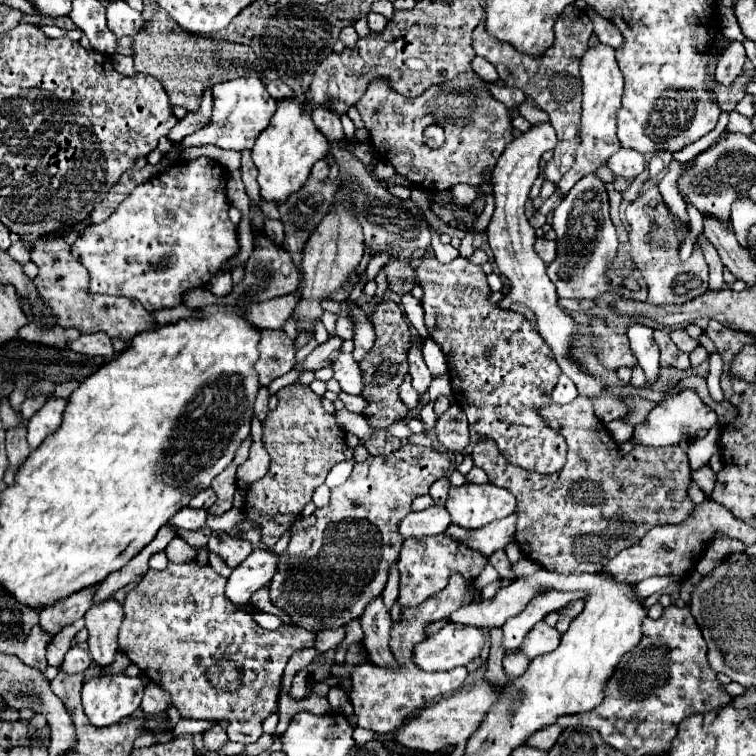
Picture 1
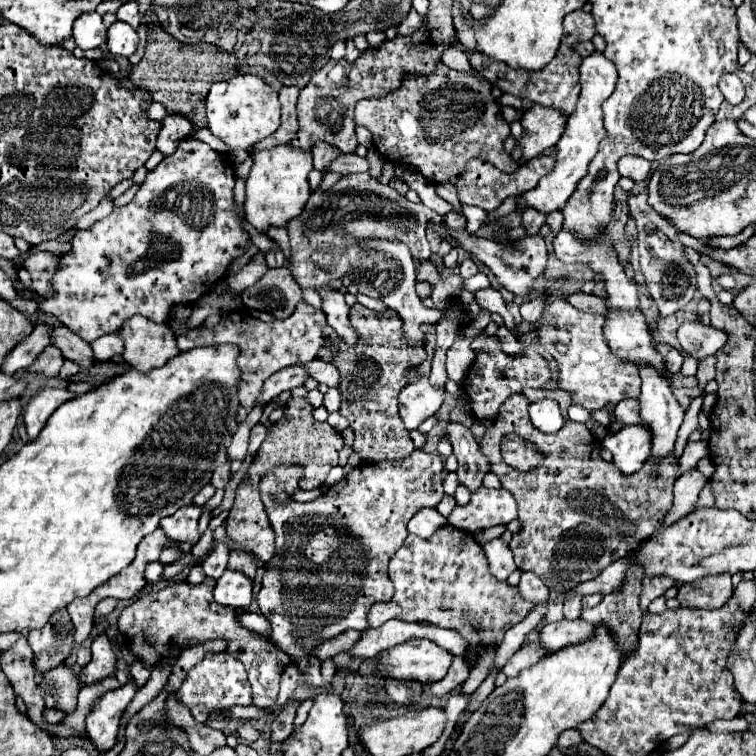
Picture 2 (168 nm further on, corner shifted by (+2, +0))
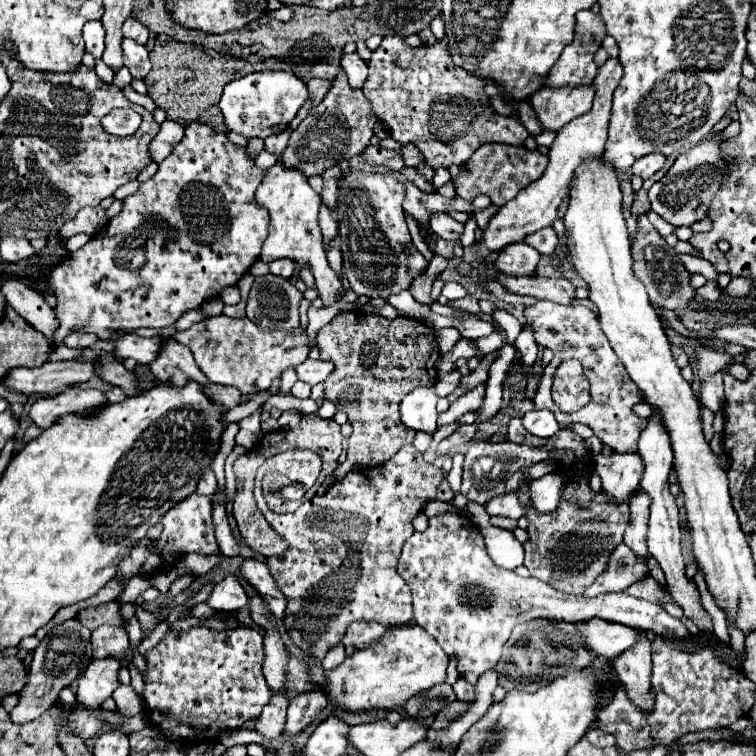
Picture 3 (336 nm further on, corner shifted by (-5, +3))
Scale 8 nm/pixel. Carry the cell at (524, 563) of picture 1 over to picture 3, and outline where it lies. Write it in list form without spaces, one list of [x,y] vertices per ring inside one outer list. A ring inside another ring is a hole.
[[[469,501],[467,509],[469,509],[471,515],[475,515],[473,521],[485,537],[487,553],[493,559],[493,563],[499,565],[501,569],[509,569],[509,571],[517,569],[523,563],[523,547],[515,539],[515,535],[507,529],[493,527],[489,523],[489,515],[483,511],[483,505]]]

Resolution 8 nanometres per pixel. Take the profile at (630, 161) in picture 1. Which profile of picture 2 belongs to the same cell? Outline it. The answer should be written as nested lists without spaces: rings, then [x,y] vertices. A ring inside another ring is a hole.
[[[622,156],[618,162],[618,170],[622,176],[632,178],[634,182],[642,182],[650,172],[650,162],[640,156]]]

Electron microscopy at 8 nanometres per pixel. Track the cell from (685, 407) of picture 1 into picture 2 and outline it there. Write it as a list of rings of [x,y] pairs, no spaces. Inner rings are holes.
[[[642,424],[624,426],[618,434],[606,436],[602,444],[612,452],[612,462],[622,474],[638,472],[650,456],[650,436]]]

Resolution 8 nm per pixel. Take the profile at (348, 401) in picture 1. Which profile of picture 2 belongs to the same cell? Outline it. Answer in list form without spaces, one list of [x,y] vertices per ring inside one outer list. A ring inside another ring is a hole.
[[[328,388],[328,392],[324,394],[324,408],[328,412],[336,412],[340,406],[340,392],[338,388]]]

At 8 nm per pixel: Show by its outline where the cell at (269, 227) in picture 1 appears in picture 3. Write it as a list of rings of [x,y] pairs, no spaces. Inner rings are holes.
[[[275,259],[269,263],[269,267],[271,267],[271,273],[275,273],[275,275],[283,275],[287,279],[293,275],[291,259]]]

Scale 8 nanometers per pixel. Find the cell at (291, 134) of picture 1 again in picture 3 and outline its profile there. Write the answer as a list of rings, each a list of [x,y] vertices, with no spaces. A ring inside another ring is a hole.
[[[277,161],[273,167],[265,171],[263,181],[257,187],[255,199],[261,207],[269,211],[269,219],[271,219],[269,237],[265,239],[261,259],[265,263],[271,263],[281,257],[291,257],[299,265],[311,263],[317,289],[319,289],[319,297],[323,299],[325,307],[339,303],[339,291],[343,289],[343,285],[341,285],[341,279],[331,269],[331,265],[327,263],[327,251],[323,247],[323,235],[321,235],[319,221],[317,221],[321,197],[311,189],[307,177],[295,167],[285,167],[281,161]]]

